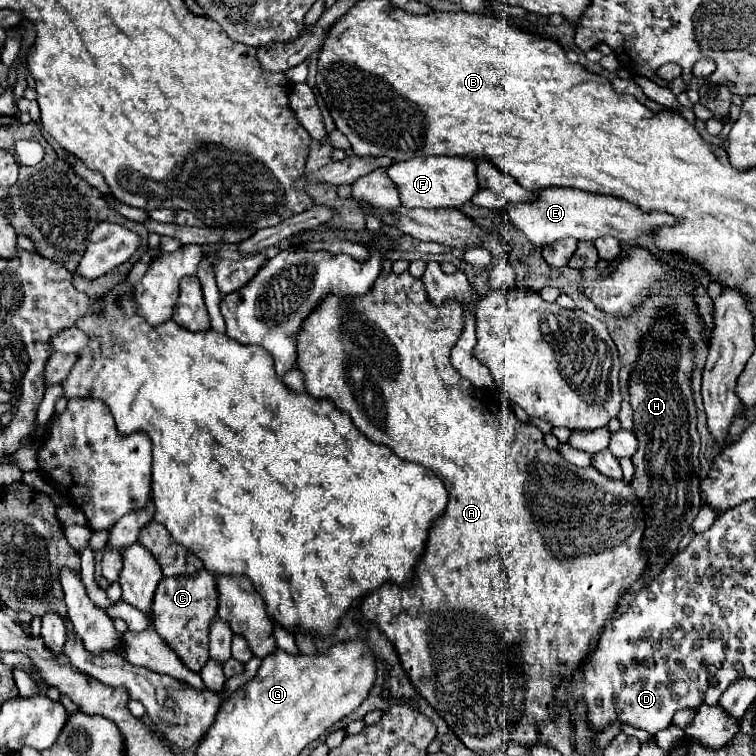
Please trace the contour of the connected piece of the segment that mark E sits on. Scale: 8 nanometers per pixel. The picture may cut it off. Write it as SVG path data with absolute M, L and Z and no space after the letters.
M548 187L536 193L536 201L510 203L504 209L512 227L522 231L530 243L536 247L546 247L564 237L574 237L578 241L594 241L604 235L612 235L618 241L630 241L638 235L658 227L676 223L668 213L644 213L636 205L626 203L624 199L608 197L608 195L592 195L588 191L576 191L568 187Z

